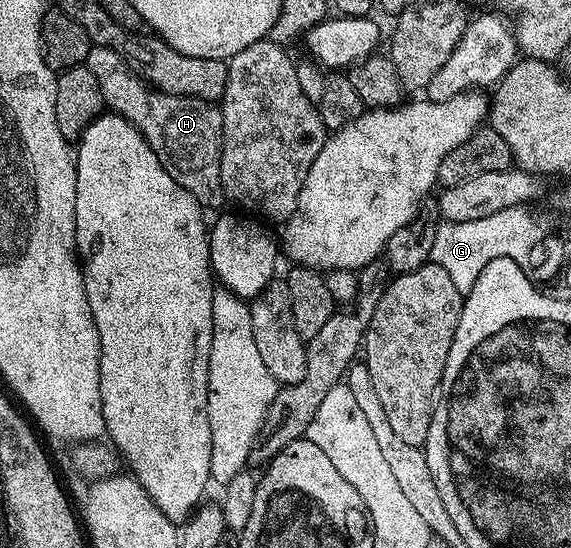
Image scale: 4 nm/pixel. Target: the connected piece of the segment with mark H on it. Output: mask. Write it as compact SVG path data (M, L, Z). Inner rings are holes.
M92 46L87 54L85 66L93 77L97 77L97 85L101 89L104 104L114 114L125 117L145 137L145 141L157 153L161 165L184 189L199 202L200 207L210 209L225 196L221 185L221 153L223 152L223 112L214 102L206 99L194 99L192 95L170 95L145 82L113 49Z

